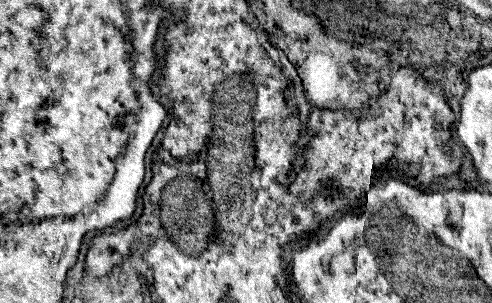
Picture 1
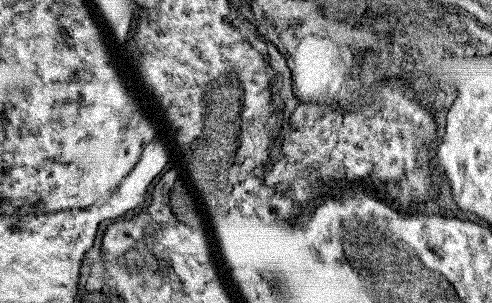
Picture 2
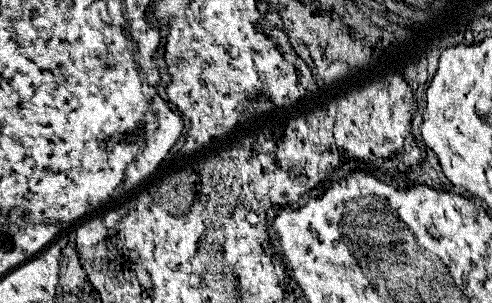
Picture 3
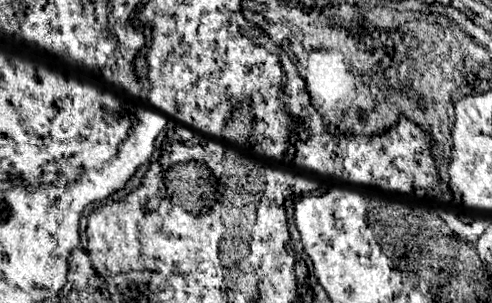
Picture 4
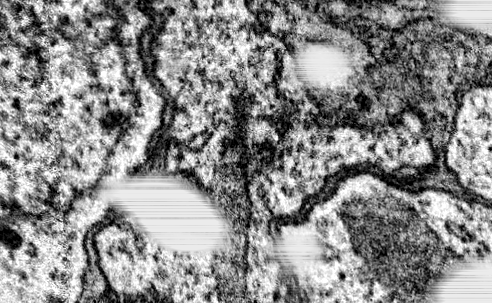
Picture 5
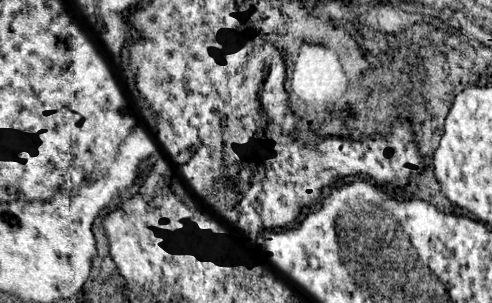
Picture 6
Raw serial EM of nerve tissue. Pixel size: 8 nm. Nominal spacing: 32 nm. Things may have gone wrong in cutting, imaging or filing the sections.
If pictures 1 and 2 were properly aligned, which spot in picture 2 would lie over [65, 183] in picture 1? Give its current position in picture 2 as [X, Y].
[83, 178]

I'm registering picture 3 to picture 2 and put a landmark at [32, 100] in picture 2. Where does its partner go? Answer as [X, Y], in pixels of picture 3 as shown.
[24, 119]

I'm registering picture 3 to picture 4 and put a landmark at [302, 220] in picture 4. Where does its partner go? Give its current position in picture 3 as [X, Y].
[279, 228]

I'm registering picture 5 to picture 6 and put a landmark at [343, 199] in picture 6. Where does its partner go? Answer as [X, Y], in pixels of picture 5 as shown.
[347, 187]

